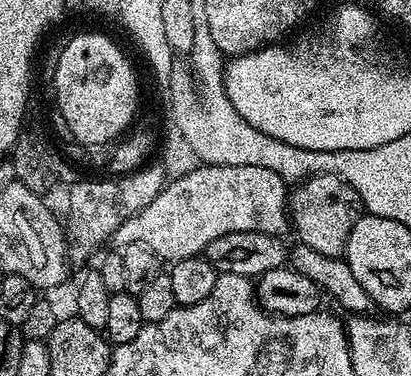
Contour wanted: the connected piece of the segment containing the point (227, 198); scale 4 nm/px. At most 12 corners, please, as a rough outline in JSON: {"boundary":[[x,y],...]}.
{"boundary":[[195,165],[116,228],[173,264],[232,232],[285,235],[269,168]]}

